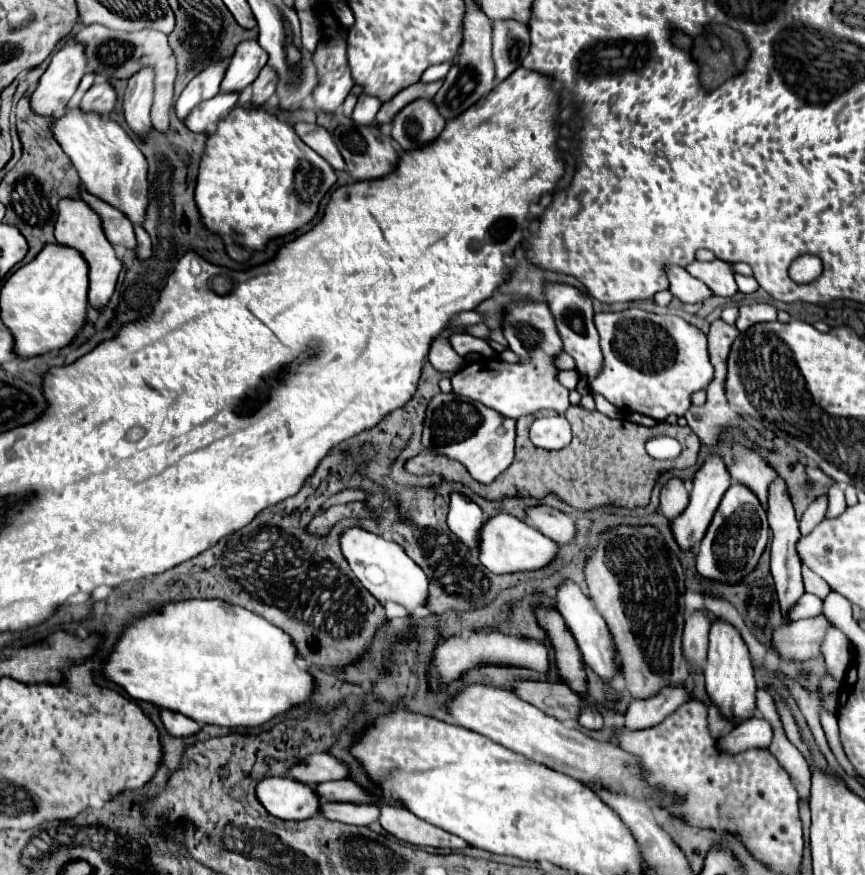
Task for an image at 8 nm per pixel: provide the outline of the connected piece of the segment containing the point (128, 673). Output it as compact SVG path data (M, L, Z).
M185 600L165 604L159 614L129 624L109 656L105 676L125 688L133 700L145 700L181 712L199 724L259 728L275 716L309 702L311 694L317 690L315 676L309 674L307 668L297 666L297 658L299 652L295 650L295 642L287 638L285 630L271 626L265 618L223 600Z

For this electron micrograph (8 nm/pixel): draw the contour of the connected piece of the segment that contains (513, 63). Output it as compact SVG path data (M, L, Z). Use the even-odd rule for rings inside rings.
M495 20L493 22L493 62L497 82L505 80L517 70L529 52L531 36L529 26L517 20Z

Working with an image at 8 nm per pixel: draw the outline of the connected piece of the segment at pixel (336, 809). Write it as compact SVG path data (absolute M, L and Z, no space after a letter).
M323 802L321 812L329 820L337 820L353 826L369 826L379 820L381 808L375 804L353 804L353 802Z

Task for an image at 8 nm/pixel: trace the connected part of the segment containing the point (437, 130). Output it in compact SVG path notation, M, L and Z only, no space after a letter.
M431 98L409 102L391 120L391 136L403 150L419 148L441 134L445 118L439 114Z

